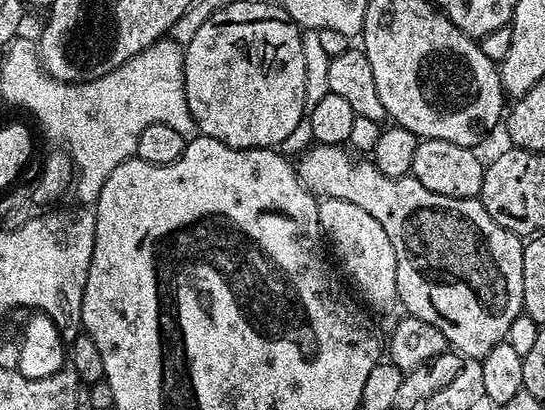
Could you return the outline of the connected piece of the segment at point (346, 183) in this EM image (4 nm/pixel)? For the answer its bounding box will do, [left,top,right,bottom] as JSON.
[294,144,525,359]

